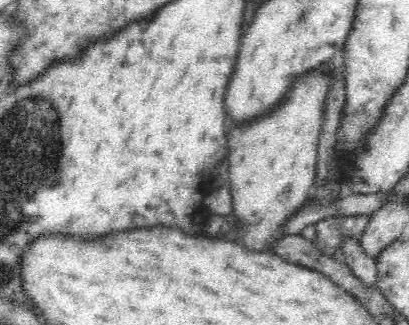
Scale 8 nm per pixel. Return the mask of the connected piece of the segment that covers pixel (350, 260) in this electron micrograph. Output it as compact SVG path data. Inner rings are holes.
M350 237L343 239L341 248L346 256L346 264L361 284L373 288L379 282L376 260L362 253L359 244L357 239L350 239Z

